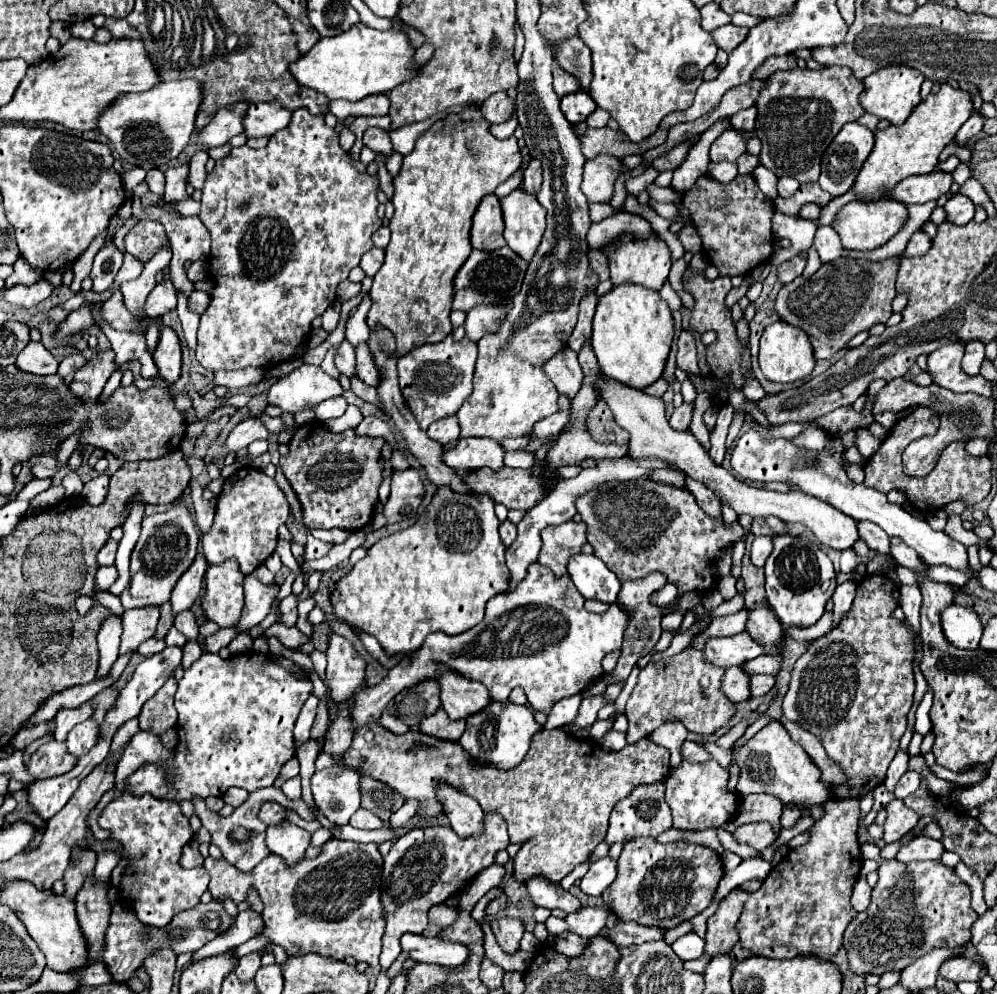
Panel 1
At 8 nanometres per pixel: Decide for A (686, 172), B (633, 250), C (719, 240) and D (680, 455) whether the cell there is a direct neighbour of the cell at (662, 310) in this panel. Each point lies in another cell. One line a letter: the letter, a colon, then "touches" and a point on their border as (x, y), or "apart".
A: apart
B: touches (637, 284)
C: apart
D: touches (622, 382)

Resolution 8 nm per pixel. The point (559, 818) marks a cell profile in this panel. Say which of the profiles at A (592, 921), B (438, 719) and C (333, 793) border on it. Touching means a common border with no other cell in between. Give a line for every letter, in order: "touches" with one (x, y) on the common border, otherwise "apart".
A: apart
B: touches (437, 737)
C: touches (354, 769)

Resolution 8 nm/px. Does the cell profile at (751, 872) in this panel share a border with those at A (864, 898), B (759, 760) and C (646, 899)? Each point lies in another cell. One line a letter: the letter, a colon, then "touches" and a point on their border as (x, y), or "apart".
A: apart
B: apart
C: touches (717, 887)

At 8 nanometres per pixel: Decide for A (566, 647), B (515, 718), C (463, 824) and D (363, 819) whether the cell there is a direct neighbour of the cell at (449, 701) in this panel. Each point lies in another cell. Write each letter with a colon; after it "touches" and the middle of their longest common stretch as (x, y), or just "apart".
A: touches (462, 675)
B: touches (479, 711)
C: apart
D: apart

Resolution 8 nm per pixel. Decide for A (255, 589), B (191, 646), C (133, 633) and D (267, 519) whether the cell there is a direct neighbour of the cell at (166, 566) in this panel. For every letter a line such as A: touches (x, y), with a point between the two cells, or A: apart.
A: apart
B: apart
C: touches (142, 607)
D: touches (199, 543)

